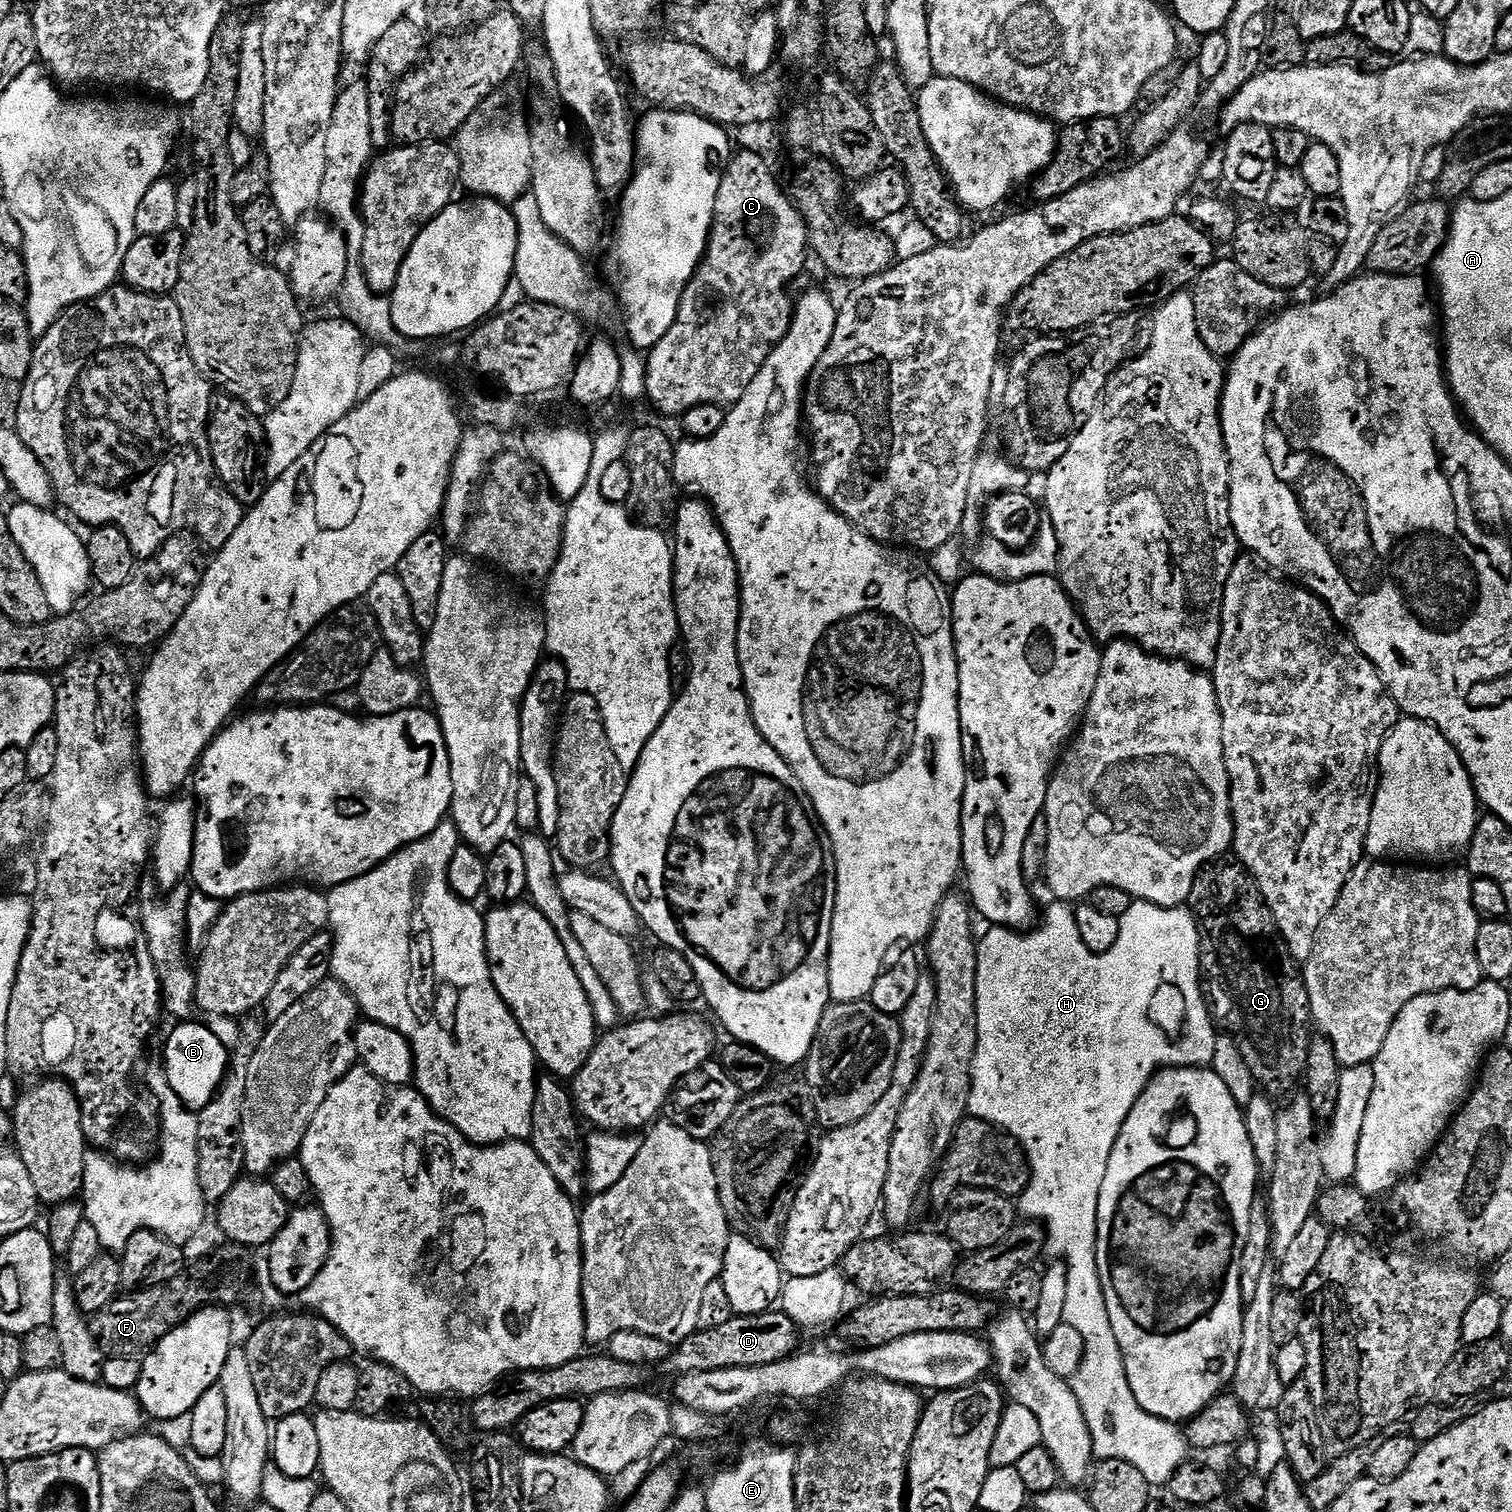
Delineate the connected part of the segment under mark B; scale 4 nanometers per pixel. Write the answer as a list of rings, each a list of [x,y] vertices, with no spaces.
[[[191,1020],[175,1025],[176,1028],[171,1032],[162,1052],[162,1059],[171,1088],[189,1111],[199,1112],[220,1089],[224,1073],[228,1071],[230,1052],[222,1046],[222,1042],[218,1042],[218,1038],[214,1038],[207,1023],[196,1023],[197,1021]]]

